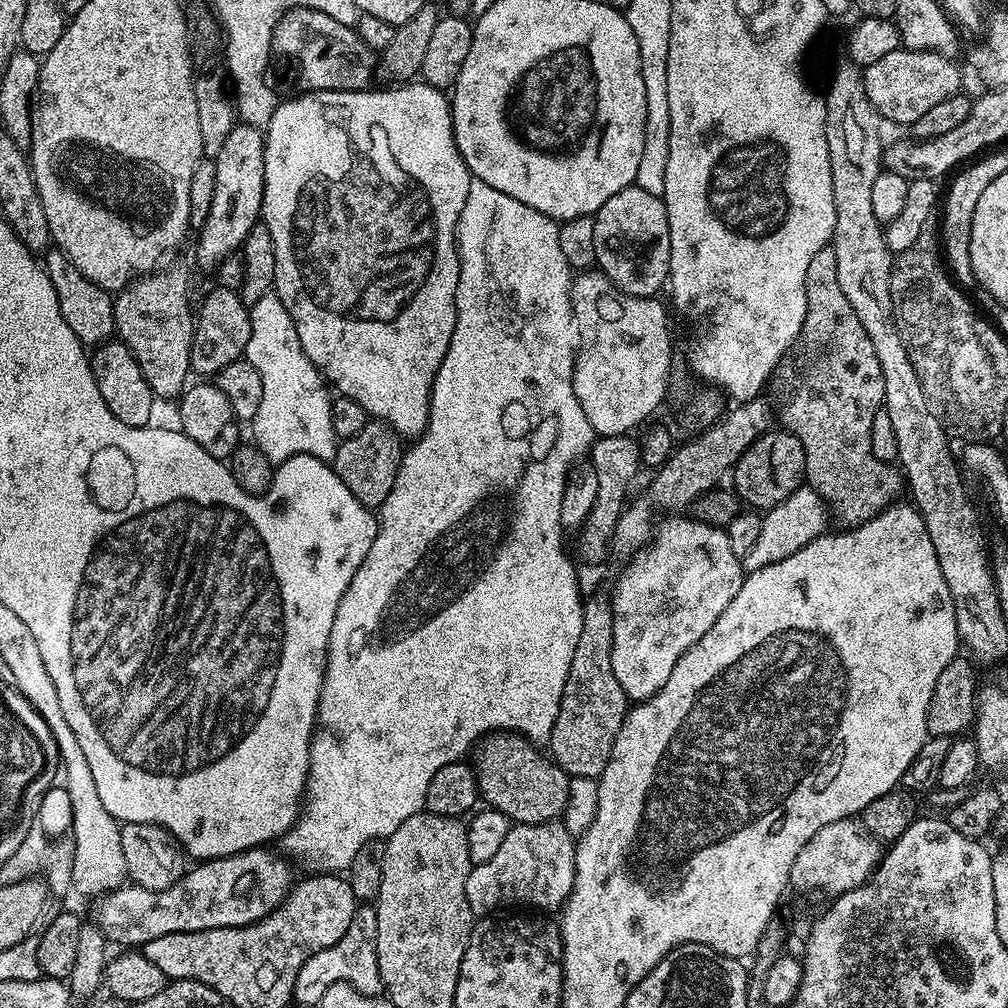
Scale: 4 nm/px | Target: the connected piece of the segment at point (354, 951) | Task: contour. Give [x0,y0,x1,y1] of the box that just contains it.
[292,907,381,1006]

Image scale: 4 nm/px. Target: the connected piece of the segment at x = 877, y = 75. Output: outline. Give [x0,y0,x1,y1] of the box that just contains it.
[863,46,961,126]

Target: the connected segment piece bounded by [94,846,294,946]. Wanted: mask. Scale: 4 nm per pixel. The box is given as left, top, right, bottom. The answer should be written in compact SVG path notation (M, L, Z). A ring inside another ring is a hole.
M267 847L247 848L233 856L223 856L217 860L205 860L197 863L196 868L189 867L174 886L166 890L146 890L131 882L111 889L103 897L104 900L96 908L94 923L104 932L109 941L120 946L143 946L146 942L154 942L154 938L162 938L162 934L186 934L198 930L214 930L215 928L241 928L247 924L258 922L280 907L280 903L288 897L294 887L292 868L283 855L275 856Z

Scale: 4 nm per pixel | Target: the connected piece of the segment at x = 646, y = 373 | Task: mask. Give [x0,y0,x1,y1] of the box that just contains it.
[572,270,672,437]

